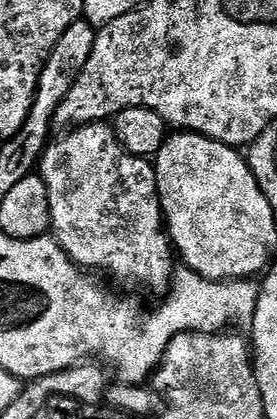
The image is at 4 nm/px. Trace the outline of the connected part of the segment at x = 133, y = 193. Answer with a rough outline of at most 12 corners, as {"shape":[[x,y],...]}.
{"shape":[[109,123],[46,145],[53,239],[83,270],[165,293],[154,165]]}

